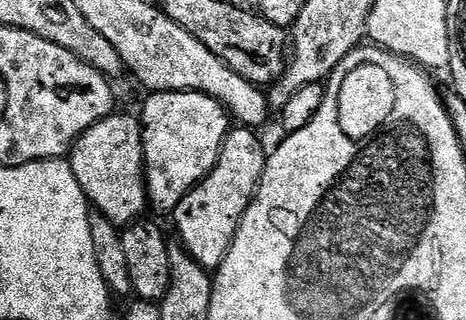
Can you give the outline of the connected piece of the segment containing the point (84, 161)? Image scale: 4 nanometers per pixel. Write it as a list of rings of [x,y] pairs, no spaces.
[[[113,112],[108,117],[98,120],[98,124],[94,124],[73,144],[70,161],[74,176],[78,180],[82,192],[88,197],[91,209],[102,212],[102,216],[106,216],[106,220],[110,220],[115,226],[121,228],[130,226],[143,215],[140,214],[143,210],[149,209],[148,189],[144,183],[142,128],[140,119],[135,113]]]

